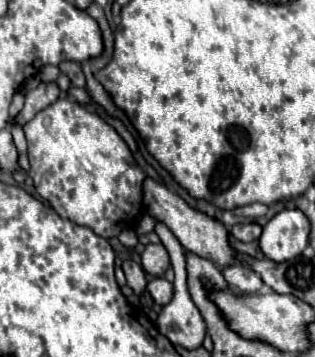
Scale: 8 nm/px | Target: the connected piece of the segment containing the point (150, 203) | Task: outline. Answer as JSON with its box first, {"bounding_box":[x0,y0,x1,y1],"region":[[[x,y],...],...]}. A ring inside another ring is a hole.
{"bounding_box":[144,178,234,266],"region":[[[146,178],[144,182],[144,206],[148,210],[148,214],[152,214],[156,220],[164,222],[172,234],[178,238],[178,242],[184,246],[184,250],[190,250],[210,262],[216,262],[220,266],[234,266],[234,248],[228,242],[228,230],[226,226],[216,220],[210,218],[208,214],[188,206],[178,194],[170,192],[166,186],[154,182],[152,178]]]}

